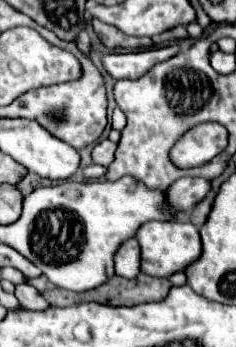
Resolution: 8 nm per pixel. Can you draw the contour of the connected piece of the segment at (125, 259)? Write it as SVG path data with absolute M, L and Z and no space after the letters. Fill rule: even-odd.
M129 238L127 242L121 244L119 252L115 254L115 274L133 278L139 274L139 264L141 264L141 250L135 238Z

